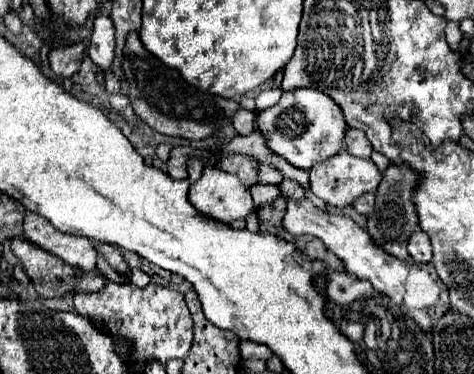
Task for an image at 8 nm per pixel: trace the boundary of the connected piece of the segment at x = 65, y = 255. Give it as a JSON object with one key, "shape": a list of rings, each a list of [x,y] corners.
{"shape":[[[25,212],[23,236],[31,244],[37,244],[39,248],[59,256],[63,262],[75,268],[95,270],[95,248],[89,238],[75,238],[75,236],[63,234],[55,230],[51,222],[31,212]]]}

